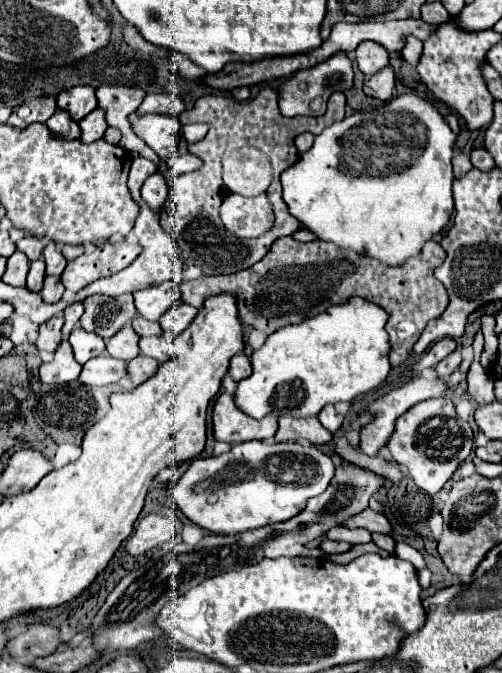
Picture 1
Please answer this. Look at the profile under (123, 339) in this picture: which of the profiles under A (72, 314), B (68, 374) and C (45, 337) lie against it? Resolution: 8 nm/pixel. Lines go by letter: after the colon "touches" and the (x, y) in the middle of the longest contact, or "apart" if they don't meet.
A: apart
B: apart
C: apart

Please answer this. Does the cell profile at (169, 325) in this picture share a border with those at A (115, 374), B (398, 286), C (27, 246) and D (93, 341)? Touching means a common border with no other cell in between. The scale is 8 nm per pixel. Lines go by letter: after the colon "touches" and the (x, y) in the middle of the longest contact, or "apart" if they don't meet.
A: apart
B: touches (188, 304)
C: apart
D: apart

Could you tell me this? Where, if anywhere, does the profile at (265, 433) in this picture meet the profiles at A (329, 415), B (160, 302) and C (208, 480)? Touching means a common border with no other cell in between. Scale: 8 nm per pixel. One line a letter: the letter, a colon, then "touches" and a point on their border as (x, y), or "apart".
A: apart
B: apart
C: touches (253, 440)

